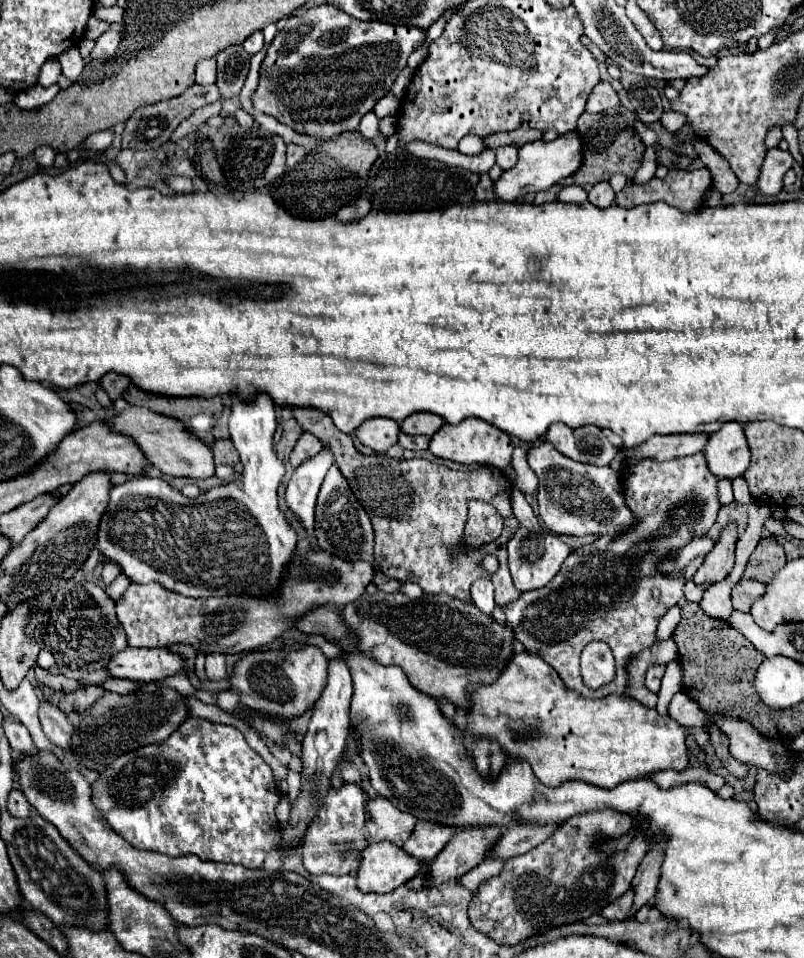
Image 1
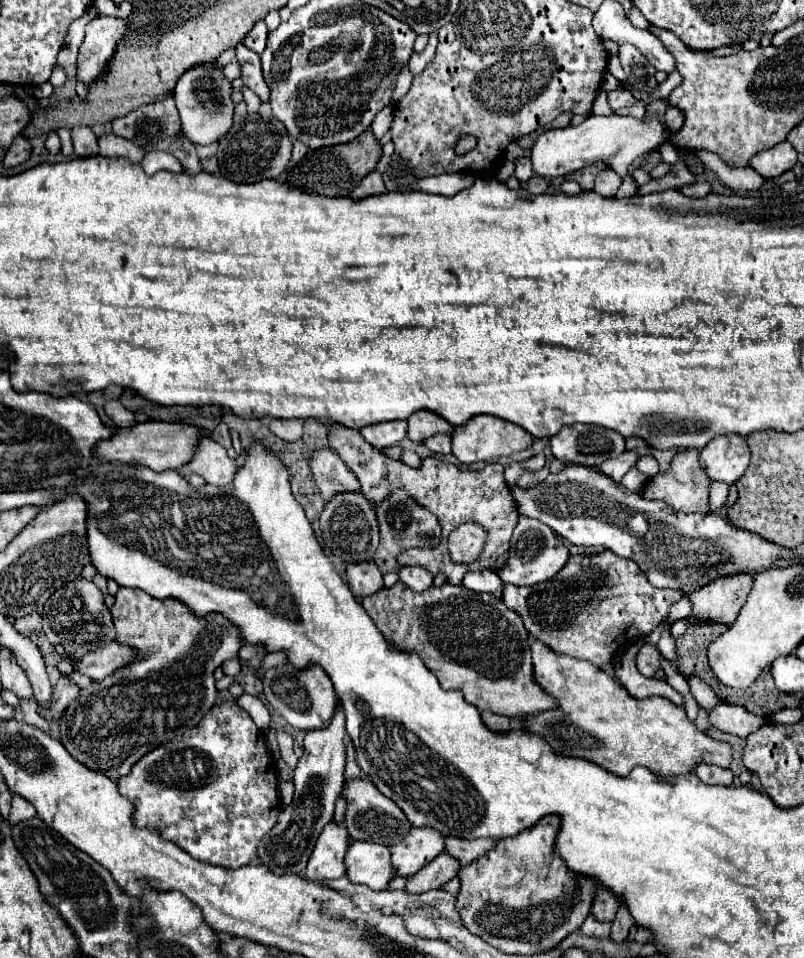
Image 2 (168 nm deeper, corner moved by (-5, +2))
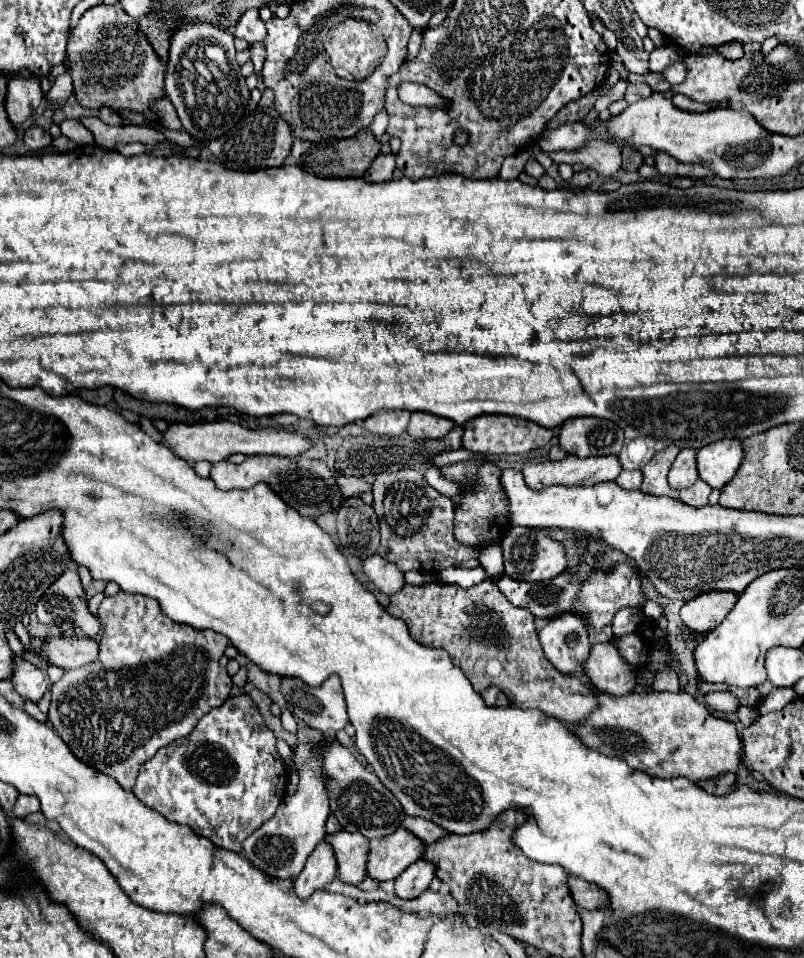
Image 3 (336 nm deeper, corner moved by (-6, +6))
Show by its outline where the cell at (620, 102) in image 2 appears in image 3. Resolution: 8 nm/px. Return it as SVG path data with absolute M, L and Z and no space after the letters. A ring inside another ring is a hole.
M629 83L627 93L625 93L625 101L627 103L637 103L637 101L649 97L651 93L653 91L651 91L651 87L647 83Z

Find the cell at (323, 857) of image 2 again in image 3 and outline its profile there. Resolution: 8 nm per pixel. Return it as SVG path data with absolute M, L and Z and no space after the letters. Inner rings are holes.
M321 841L313 853L307 857L307 863L303 867L303 871L299 873L299 877L293 881L295 893L297 897L311 897L311 893L323 889L327 883L331 883L337 875L337 863L335 863L335 855L329 843Z

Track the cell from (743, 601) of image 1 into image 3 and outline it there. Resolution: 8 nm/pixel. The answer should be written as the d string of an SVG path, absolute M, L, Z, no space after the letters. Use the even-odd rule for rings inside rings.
M703 593L681 607L681 621L695 633L709 633L727 617L735 603L737 595L733 593Z

